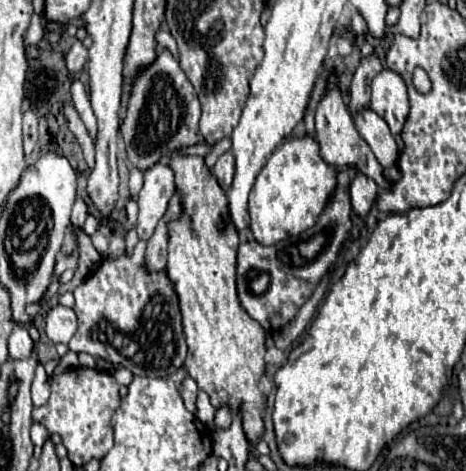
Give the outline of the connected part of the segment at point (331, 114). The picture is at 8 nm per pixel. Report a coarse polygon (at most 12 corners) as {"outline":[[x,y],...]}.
{"outline":[[334,77],[316,109],[322,159],[340,169],[366,163],[384,187],[382,167],[360,139]]}

